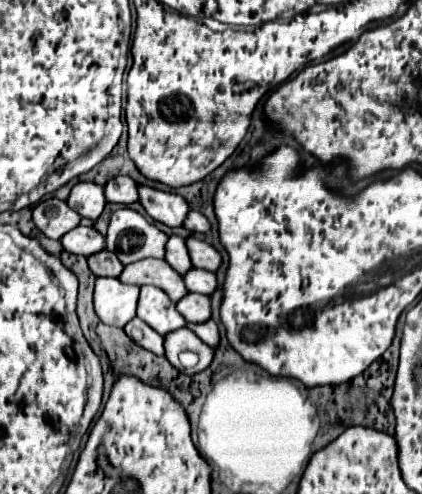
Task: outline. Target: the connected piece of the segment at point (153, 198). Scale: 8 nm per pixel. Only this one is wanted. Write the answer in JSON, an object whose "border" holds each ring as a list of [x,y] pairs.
{"border":[[[144,185],[138,187],[138,193],[140,193],[142,207],[146,209],[146,213],[154,221],[164,223],[168,227],[182,227],[184,225],[184,219],[186,219],[190,207],[182,195],[144,187]]]}

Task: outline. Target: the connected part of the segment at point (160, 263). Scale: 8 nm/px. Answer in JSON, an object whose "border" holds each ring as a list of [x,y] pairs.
{"border":[[[144,259],[132,265],[126,265],[118,279],[122,283],[132,283],[132,285],[156,285],[174,303],[180,301],[180,297],[188,295],[184,277],[178,275],[164,259]]]}

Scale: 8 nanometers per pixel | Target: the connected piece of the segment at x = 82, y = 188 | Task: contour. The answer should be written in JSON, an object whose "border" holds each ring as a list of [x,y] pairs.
{"border":[[[76,183],[68,197],[68,205],[82,217],[98,219],[106,205],[104,189],[96,183]]]}

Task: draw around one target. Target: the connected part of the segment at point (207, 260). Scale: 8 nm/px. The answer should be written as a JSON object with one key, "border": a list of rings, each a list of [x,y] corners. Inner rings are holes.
{"border":[[[186,239],[186,245],[194,267],[206,271],[218,271],[218,267],[222,265],[222,255],[210,243],[200,239]]]}

